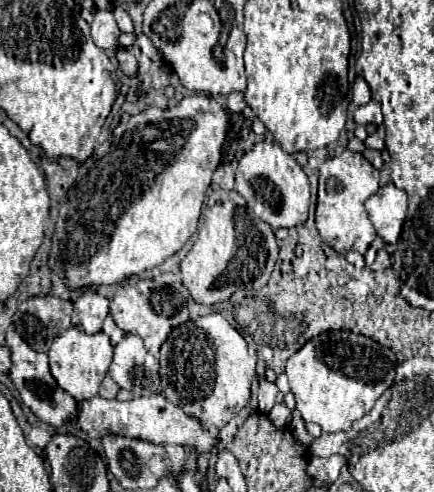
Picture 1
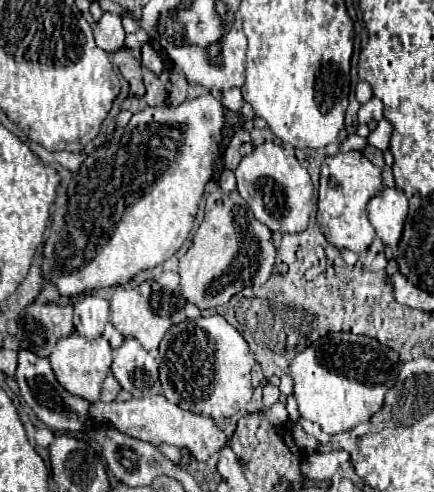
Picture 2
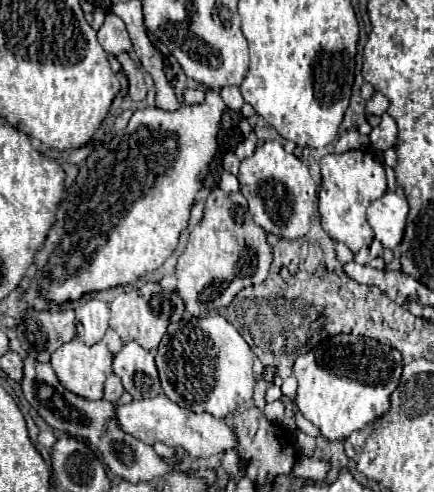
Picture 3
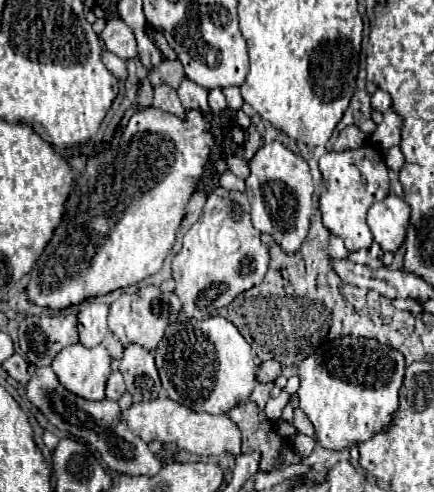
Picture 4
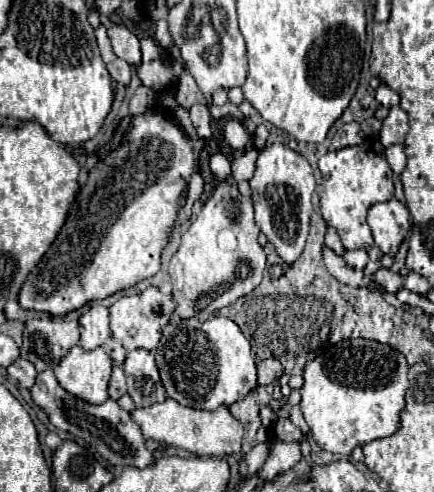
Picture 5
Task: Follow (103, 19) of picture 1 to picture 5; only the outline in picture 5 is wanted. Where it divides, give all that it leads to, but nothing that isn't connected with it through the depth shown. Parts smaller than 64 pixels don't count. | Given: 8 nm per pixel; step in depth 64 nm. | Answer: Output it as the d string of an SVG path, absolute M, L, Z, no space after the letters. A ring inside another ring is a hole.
M112 24L108 28L108 38L110 38L112 50L118 58L126 60L128 64L141 63L140 40L124 24Z

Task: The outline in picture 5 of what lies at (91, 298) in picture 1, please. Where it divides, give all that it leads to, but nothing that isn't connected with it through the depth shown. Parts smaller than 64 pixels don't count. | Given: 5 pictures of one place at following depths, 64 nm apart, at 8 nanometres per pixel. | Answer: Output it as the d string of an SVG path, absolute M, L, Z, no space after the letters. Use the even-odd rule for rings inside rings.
M96 302L88 304L80 316L80 346L84 350L94 350L104 344L110 336L108 328L108 308Z

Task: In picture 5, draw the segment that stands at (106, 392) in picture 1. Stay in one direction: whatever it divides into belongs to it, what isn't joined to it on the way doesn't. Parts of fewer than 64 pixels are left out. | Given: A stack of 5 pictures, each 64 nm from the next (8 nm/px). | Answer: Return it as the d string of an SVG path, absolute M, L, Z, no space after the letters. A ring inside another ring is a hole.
M114 366L112 378L110 378L110 386L108 386L108 396L112 400L118 400L124 394L126 394L126 376L124 376L120 366Z

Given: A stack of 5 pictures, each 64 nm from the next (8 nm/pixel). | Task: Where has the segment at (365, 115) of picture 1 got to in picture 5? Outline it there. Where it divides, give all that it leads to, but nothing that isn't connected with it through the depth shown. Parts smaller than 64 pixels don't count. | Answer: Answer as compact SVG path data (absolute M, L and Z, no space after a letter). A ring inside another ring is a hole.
M384 84L378 86L378 90L376 90L376 102L378 102L380 106L388 108L388 106L398 104L398 100L400 100L400 98L396 96L396 92L392 92L388 86L384 86Z

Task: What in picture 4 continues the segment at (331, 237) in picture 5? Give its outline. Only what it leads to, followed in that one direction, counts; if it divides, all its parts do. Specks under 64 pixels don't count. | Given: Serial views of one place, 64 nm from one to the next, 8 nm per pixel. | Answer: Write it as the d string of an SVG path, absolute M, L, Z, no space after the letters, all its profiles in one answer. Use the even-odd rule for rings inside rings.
M332 236L330 238L330 252L332 252L332 258L334 260L344 260L344 258L348 258L348 250L346 250L346 246L344 246L344 242L338 238L338 236Z

